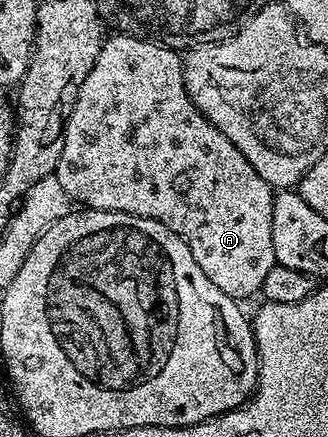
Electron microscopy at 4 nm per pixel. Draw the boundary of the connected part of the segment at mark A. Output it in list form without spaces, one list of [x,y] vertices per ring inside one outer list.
[[[117,32],[111,35],[111,38],[109,35],[103,41],[100,56],[96,56],[96,64],[92,64],[92,72],[84,76],[84,84],[80,84],[76,96],[76,104],[72,112],[66,116],[66,127],[62,133],[64,148],[60,152],[60,164],[56,171],[60,185],[64,187],[64,192],[68,192],[71,203],[79,207],[124,212],[162,222],[164,228],[176,232],[176,236],[180,236],[180,240],[188,244],[188,252],[192,252],[196,264],[200,264],[200,272],[204,272],[204,276],[208,276],[208,280],[212,280],[212,284],[216,284],[220,292],[235,300],[257,295],[262,289],[268,272],[276,265],[272,248],[272,208],[275,191],[266,183],[264,176],[260,176],[260,172],[256,172],[256,168],[252,168],[252,164],[244,160],[244,152],[240,152],[240,148],[236,148],[236,144],[232,144],[232,140],[228,140],[228,136],[224,136],[224,132],[220,132],[220,128],[216,128],[216,124],[208,121],[192,104],[182,75],[184,58],[177,49],[149,38],[134,38],[130,34]]]

